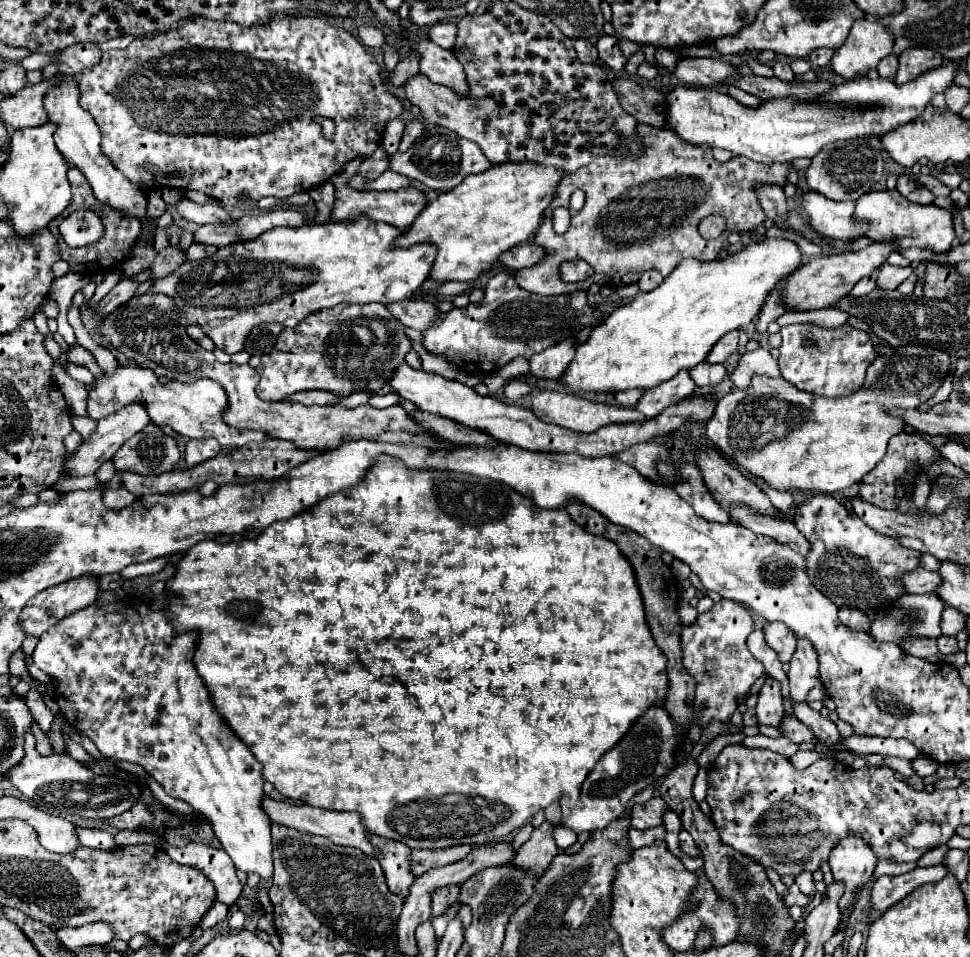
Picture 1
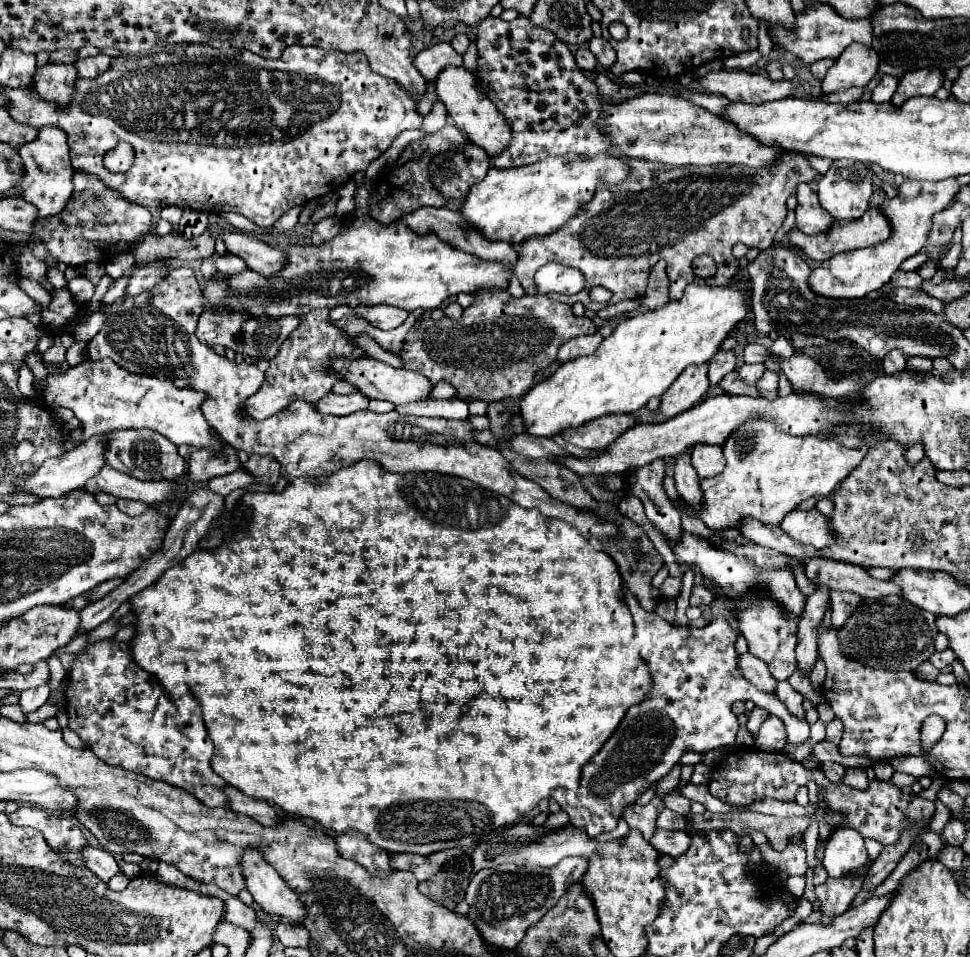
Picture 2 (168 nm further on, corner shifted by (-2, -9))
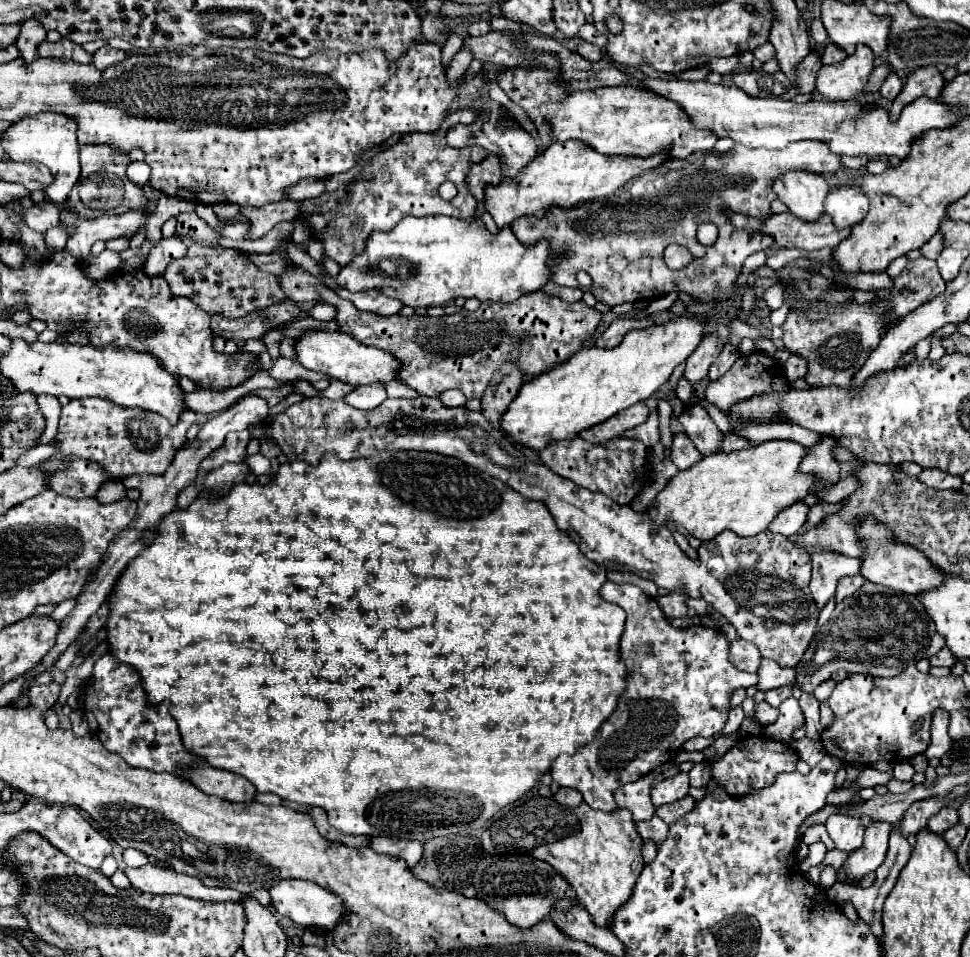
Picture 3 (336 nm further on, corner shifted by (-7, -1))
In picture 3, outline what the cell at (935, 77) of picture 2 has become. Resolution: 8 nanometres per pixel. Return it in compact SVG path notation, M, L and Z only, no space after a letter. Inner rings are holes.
M934 66L918 68L914 74L910 74L906 86L902 88L898 98L890 106L890 120L896 122L900 112L902 112L902 108L908 106L910 102L914 102L920 96L926 96L930 100L938 100L942 88L944 88L944 78Z

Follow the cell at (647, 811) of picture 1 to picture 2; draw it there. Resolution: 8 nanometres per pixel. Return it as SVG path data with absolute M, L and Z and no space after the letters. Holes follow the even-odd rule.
M655 796L647 806L629 806L629 808L625 808L623 818L627 820L629 828L639 830L645 840L651 840L655 830L657 830L657 826L655 826L657 816L661 814L663 808L665 808L663 800Z

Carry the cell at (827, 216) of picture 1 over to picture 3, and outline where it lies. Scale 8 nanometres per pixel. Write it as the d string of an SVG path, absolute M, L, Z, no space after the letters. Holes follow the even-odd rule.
M786 172L774 180L772 190L778 200L788 206L788 212L802 220L816 220L824 212L824 200L830 192L830 184L820 174L810 172Z

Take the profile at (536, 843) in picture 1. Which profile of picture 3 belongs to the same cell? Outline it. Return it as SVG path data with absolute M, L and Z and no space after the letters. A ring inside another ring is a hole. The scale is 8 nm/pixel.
M560 788L554 798L562 804L562 806L578 806L582 802L582 794L578 794L578 790L570 790L570 788Z

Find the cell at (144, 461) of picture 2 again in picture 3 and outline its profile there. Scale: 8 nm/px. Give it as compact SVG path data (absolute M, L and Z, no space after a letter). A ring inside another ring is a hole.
M78 398L62 408L54 442L62 456L80 456L98 462L112 480L118 480L132 474L164 474L178 448L186 444L186 430L192 424L194 412L190 410L178 418L178 426L170 426L166 418L154 412L116 406L100 398Z

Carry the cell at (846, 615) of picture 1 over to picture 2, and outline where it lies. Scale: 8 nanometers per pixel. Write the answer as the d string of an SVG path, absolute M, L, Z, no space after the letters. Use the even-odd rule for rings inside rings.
M833 590L829 596L831 596L831 604L833 604L831 622L835 628L841 628L849 620L849 614L853 614L853 610L859 606L861 598L859 598L859 594L843 592L843 590Z

